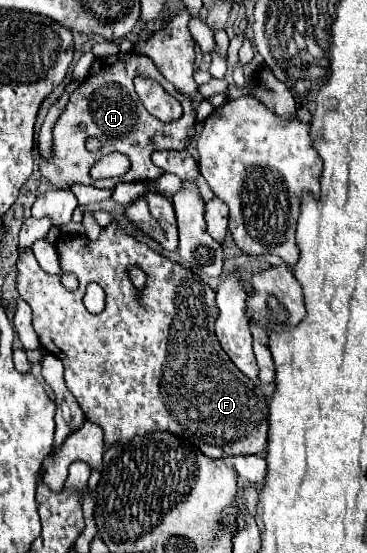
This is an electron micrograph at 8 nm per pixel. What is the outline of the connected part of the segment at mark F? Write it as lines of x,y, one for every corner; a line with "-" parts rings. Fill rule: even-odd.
116,222
102,228
98,240
90,240
84,234
60,234
54,248
60,268
64,272
74,272
80,286
74,292
68,292
58,276
44,272
32,250
24,248
18,250
16,288
32,308
32,324
40,344
64,362
68,390
78,400
86,418
102,426
108,444
126,442
138,434
154,430
168,430
190,440
210,458
262,454
266,450
266,396
262,394
260,384
248,380
220,348
214,334
214,322
218,316
218,306
214,302
216,292
208,284
204,284
194,272
126,234
-
132,266
142,268
146,274
146,284
140,296
136,296
130,280
-
88,282
98,282
106,292
106,308
100,314
90,314
82,304

